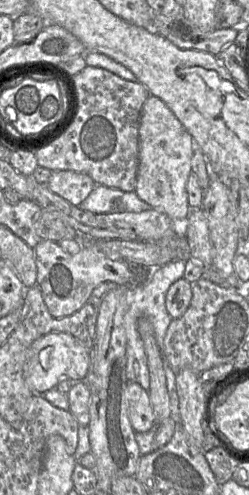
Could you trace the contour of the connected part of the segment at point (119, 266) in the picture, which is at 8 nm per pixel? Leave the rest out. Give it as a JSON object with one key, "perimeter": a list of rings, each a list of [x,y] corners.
{"perimeter":[[[40,240],[34,247],[37,267],[36,285],[40,288],[43,300],[55,318],[72,315],[89,300],[92,291],[99,284],[107,282],[116,286],[130,285],[136,275],[136,267],[121,260],[113,260],[92,246],[92,241],[83,244],[77,254],[63,250],[57,242]]]}

